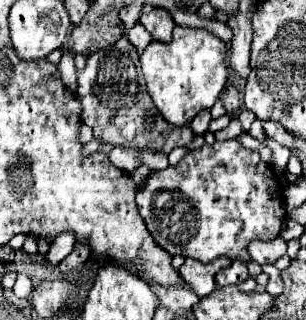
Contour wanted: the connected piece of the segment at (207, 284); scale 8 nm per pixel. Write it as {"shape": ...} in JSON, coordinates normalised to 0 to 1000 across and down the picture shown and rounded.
{"shape":[[[716,803],[696,809],[690,822],[650,822],[637,809],[605,809],[605,822],[585,834],[585,866],[598,866],[598,878],[611,884],[611,897],[624,909],[637,909],[637,922],[670,928],[703,903],[703,847],[722,847],[729,834],[748,834],[755,809],[742,803]]]}

